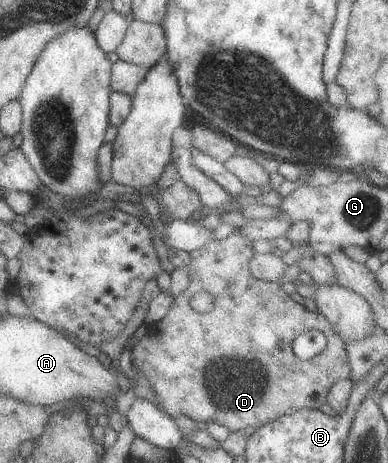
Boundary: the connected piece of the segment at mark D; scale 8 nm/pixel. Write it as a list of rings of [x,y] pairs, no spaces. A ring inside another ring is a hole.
[[[236,227],[235,230],[226,237],[226,239],[210,240],[206,242],[203,247],[195,249],[194,251],[189,251],[190,263],[188,263],[187,267],[188,275],[190,275],[190,282],[188,283],[188,287],[175,297],[174,303],[172,303],[167,314],[162,319],[154,322],[150,327],[148,327],[147,330],[149,332],[146,330],[146,333],[135,342],[135,345],[131,349],[132,367],[134,367],[138,373],[141,372],[142,375],[148,379],[153,390],[152,393],[156,395],[158,407],[160,407],[160,409],[166,412],[170,417],[185,415],[190,419],[203,421],[205,424],[219,423],[220,425],[224,425],[224,427],[228,427],[231,432],[238,430],[244,431],[246,428],[250,427],[258,429],[259,427],[266,425],[266,423],[278,419],[281,415],[298,411],[298,409],[320,409],[320,407],[322,407],[326,402],[329,387],[332,387],[332,385],[334,385],[336,381],[340,381],[340,379],[349,379],[350,377],[351,369],[350,363],[348,363],[345,342],[340,339],[340,335],[336,335],[336,331],[332,329],[330,321],[328,321],[328,319],[326,319],[326,317],[320,312],[309,311],[302,304],[296,302],[295,299],[292,299],[290,295],[282,290],[281,283],[262,281],[250,275],[248,269],[249,261],[255,253],[255,251],[252,251],[252,243],[253,241],[251,239],[246,239],[246,237],[244,237]],[[198,291],[206,291],[206,293],[212,295],[212,299],[214,299],[214,307],[212,307],[212,311],[196,313],[196,311],[190,307],[190,299],[192,299]],[[311,329],[318,329],[318,331],[324,333],[327,341],[326,347],[324,347],[324,350],[320,354],[312,357],[312,359],[301,360],[292,352],[292,343],[294,343],[294,339],[296,339],[298,335],[310,331]],[[224,357],[248,357],[250,363],[260,365],[260,369],[264,369],[266,373],[236,373],[236,371],[234,371],[236,365],[238,365],[238,369],[244,369],[244,361],[246,361],[246,359],[240,359],[240,361],[222,361],[222,373],[212,373],[214,363],[218,363],[218,359],[224,359]]]

